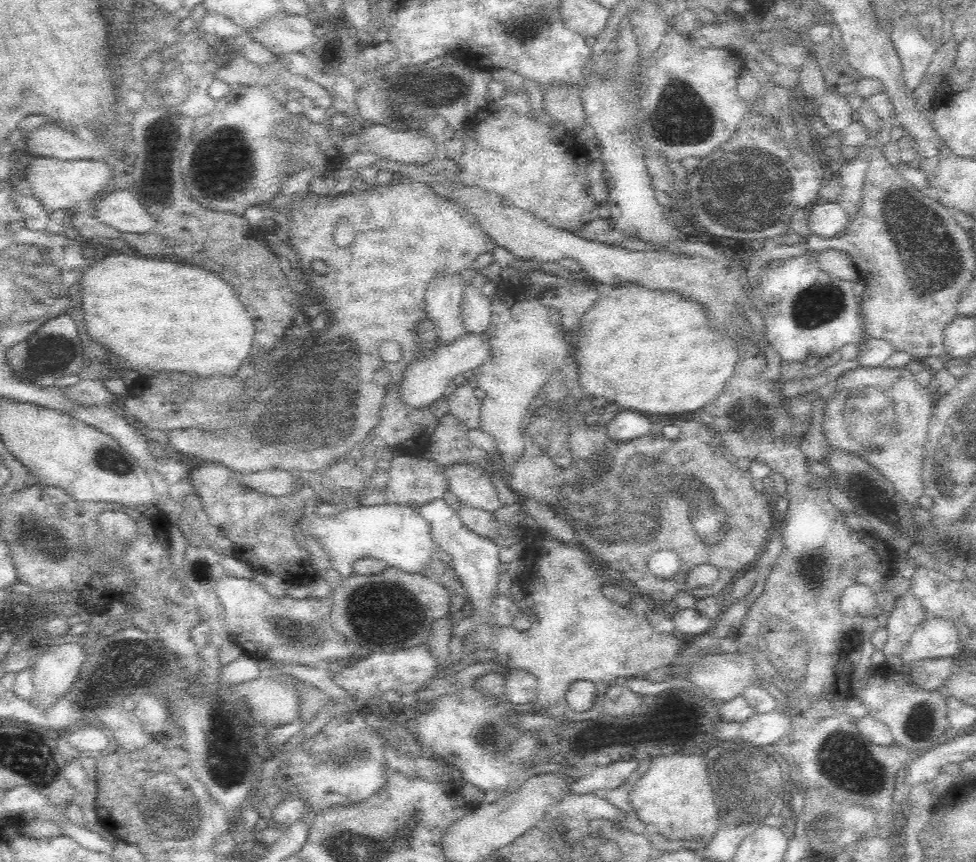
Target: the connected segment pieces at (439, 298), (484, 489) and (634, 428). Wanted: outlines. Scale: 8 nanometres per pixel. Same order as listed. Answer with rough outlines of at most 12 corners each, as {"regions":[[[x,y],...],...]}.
{"regions":[[[438,276],[426,290],[426,316],[438,344],[450,344],[462,320],[462,276]],[[446,466],[448,488],[474,508],[496,510],[492,470]],[[632,410],[606,420],[612,440],[646,436],[652,422]]]}

